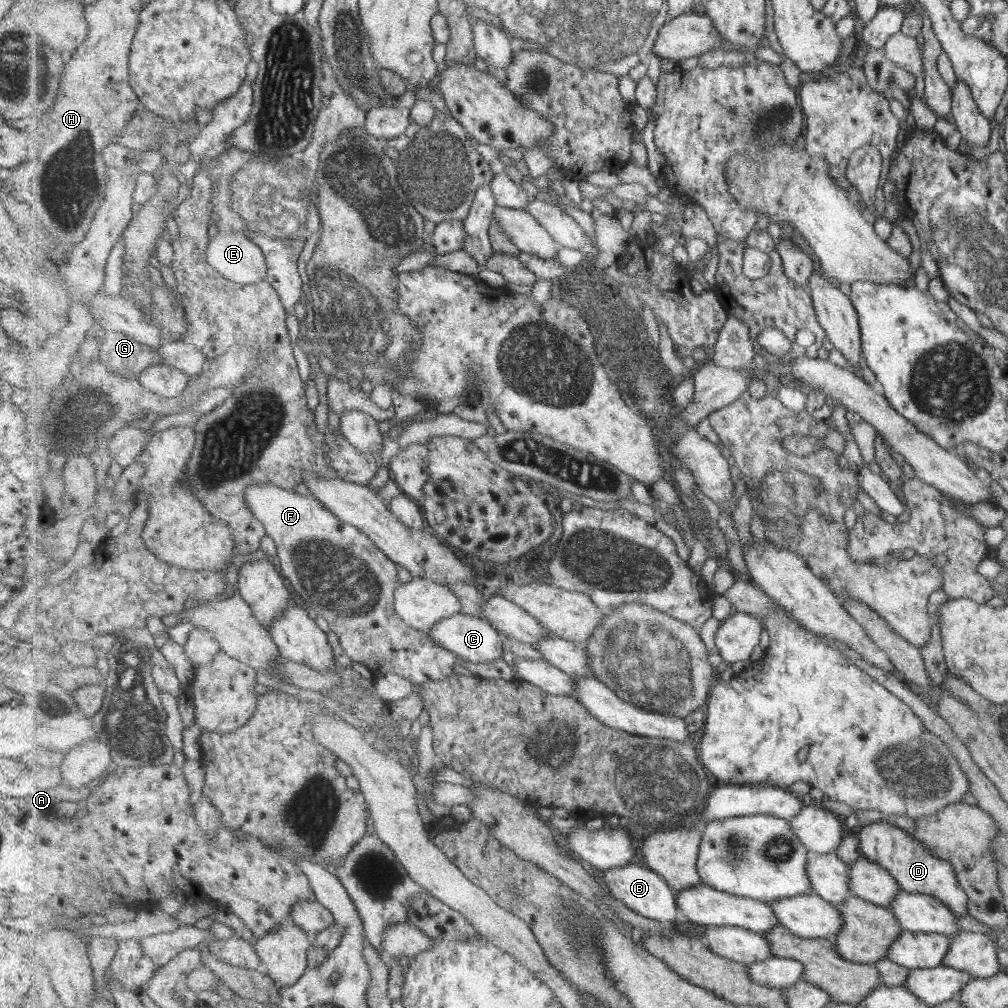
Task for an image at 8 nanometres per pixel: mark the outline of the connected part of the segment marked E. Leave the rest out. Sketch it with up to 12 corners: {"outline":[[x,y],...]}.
{"outline":[[218,232],[209,263],[227,279],[268,279],[262,246],[247,233]]}

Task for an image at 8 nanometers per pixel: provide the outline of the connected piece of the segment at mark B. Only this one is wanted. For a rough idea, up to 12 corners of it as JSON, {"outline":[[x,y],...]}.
{"outline":[[649,867],[599,872],[612,896],[647,918],[673,924],[677,893]]}

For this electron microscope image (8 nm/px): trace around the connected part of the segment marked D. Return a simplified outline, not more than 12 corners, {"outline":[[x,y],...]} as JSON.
{"outline":[[887,822],[863,827],[863,856],[901,891],[931,896],[957,915],[967,893],[952,865]]}

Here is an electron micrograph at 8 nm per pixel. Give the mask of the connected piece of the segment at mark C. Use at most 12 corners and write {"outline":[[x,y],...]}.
{"outline":[[459,613],[429,637],[467,662],[503,657],[504,637]]}

